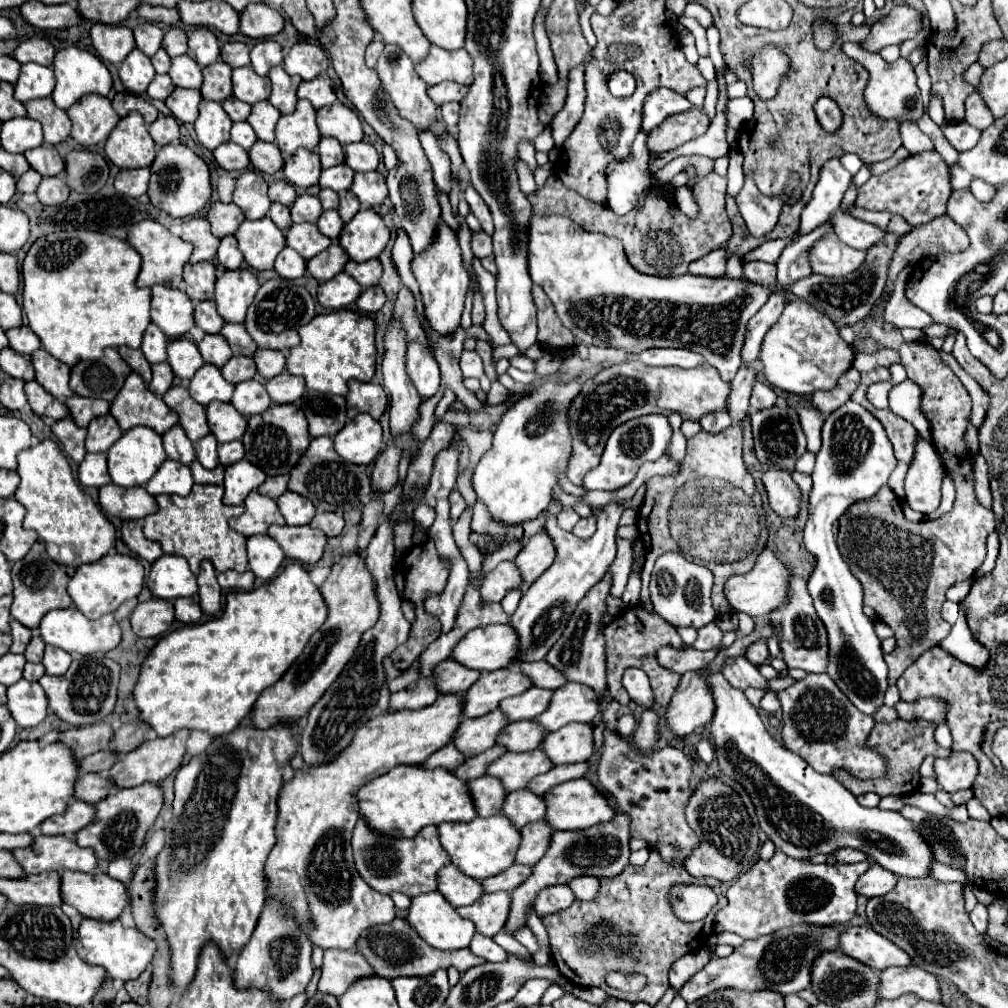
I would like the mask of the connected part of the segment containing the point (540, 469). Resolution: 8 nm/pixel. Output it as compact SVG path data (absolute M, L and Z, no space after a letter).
M594 365L586 371L586 375L574 381L548 381L532 389L530 395L520 397L502 415L494 431L492 447L478 461L472 477L478 499L488 505L488 511L494 519L504 523L522 523L526 519L534 519L552 503L558 477L562 471L566 471L572 457L568 409L582 385L606 367L608 365Z

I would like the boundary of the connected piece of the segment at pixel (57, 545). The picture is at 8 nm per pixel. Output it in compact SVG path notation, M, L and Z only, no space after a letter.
M52 439L40 441L36 447L20 453L16 471L22 481L14 497L26 507L24 527L38 531L38 537L46 543L46 553L56 563L80 567L82 563L98 561L114 549L114 525L102 515L92 497L74 481L68 459Z

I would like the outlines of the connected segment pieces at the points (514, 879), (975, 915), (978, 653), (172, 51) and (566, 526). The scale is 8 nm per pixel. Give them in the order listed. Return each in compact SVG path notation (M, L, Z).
M514 863L514 865L508 867L506 871L484 879L482 885L484 885L484 891L486 891L486 893L494 893L494 891L508 891L508 893L510 893L510 891L516 889L520 883L524 883L530 875L532 875L532 865Z
M974 907L974 909L972 909L972 913L970 913L970 919L972 919L974 927L976 927L980 933L984 933L984 931L986 931L988 913L986 913L986 909L984 909L984 907Z
M964 607L960 609L960 617L954 623L950 635L940 641L940 647L950 653L956 659L970 659L970 665L976 669L982 669L988 661L988 649L984 649L970 633L968 625L966 625L966 611Z
M170 27L170 29L164 33L162 47L166 49L166 53L168 53L170 57L178 57L178 55L184 55L184 53L186 53L186 49L188 49L186 41L188 41L188 35L186 35L184 29L180 29L180 27Z
M562 509L562 511L558 513L558 517L556 517L558 527L564 529L564 531L570 531L570 529L578 523L578 519L580 519L580 517L578 517L572 509Z

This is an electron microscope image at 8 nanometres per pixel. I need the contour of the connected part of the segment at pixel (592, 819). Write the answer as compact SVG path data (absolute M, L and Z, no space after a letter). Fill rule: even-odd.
M576 779L576 781L566 781L564 785L556 785L556 789L552 789L552 793L544 795L544 799L548 801L548 813L546 813L546 821L550 821L550 825L554 829L564 829L564 831L572 831L572 829L588 829L594 827L598 823L606 823L612 821L616 817L616 809L610 805L608 797L598 791L588 779Z

